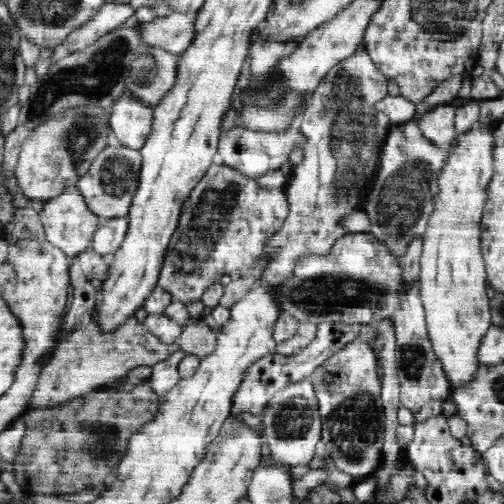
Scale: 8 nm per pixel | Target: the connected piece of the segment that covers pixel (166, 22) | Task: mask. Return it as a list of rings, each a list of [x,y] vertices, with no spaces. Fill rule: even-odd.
[[[176,12],[156,17],[143,26],[143,40],[176,54],[185,53],[195,42],[199,12]]]

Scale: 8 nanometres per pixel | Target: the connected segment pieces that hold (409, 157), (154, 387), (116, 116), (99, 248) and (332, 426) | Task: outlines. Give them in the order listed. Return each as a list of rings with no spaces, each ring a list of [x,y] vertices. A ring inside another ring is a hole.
[[[414,120],[393,124],[381,151],[380,172],[366,200],[366,215],[372,224],[370,232],[386,241],[398,255],[405,253],[413,237],[423,237],[426,222],[433,212],[433,197],[437,196],[440,168],[446,149],[436,148],[420,132]]]
[[[179,348],[164,360],[151,366],[152,372],[145,383],[155,395],[158,395],[158,398],[162,399],[168,391],[178,384],[181,379],[178,374],[178,362],[182,360],[184,355],[185,352]]]
[[[127,91],[109,109],[109,126],[117,143],[141,150],[152,130],[155,105],[147,104]]]
[[[127,217],[102,220],[91,243],[92,249],[99,254],[115,254],[120,250],[129,230]]]
[[[355,338],[344,348],[337,350],[317,366],[309,376],[318,403],[321,416],[321,440],[325,442],[326,450],[332,453],[337,468],[352,476],[364,479],[375,472],[381,458],[384,444],[385,410],[381,399],[381,380],[378,377],[376,355],[370,345],[360,338]]]

